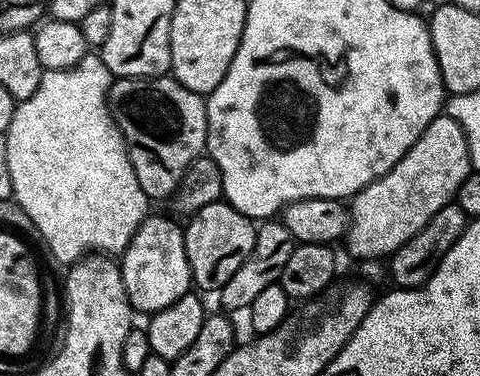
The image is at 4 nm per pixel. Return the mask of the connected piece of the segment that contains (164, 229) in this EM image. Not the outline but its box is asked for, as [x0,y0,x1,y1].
[118,215,193,315]

